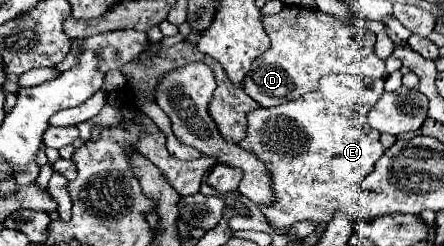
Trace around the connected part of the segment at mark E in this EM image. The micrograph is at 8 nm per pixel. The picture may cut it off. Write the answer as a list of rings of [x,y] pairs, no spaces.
[[[329,74],[319,80],[319,88],[315,92],[303,94],[301,98],[275,108],[257,108],[247,114],[247,136],[245,140],[241,140],[241,146],[257,154],[257,158],[265,162],[267,170],[273,176],[273,190],[277,194],[277,200],[271,208],[263,208],[261,212],[269,218],[275,230],[291,228],[301,220],[315,220],[319,224],[325,224],[333,218],[337,208],[345,214],[345,210],[355,204],[361,190],[361,178],[373,170],[375,162],[385,152],[380,142],[382,132],[373,130],[367,124],[369,110],[385,92],[383,86],[385,78],[371,80],[369,84],[359,76]]]

